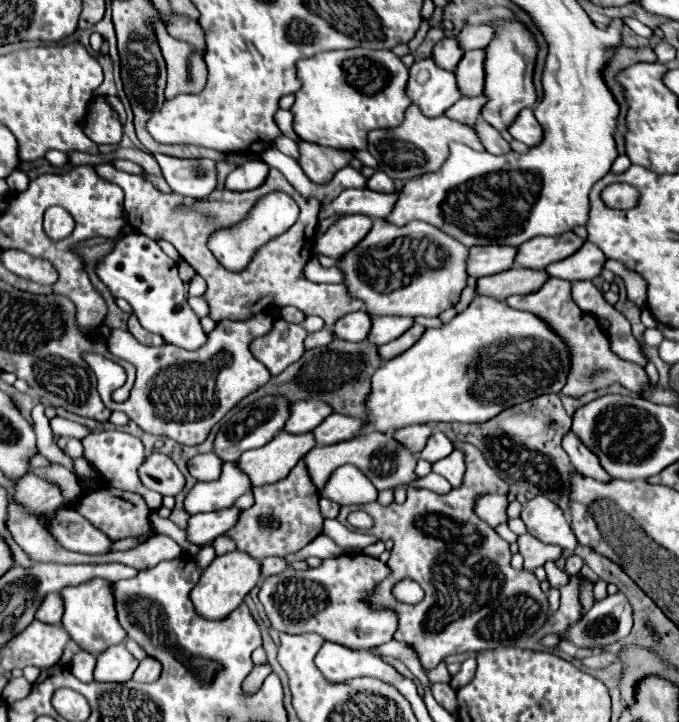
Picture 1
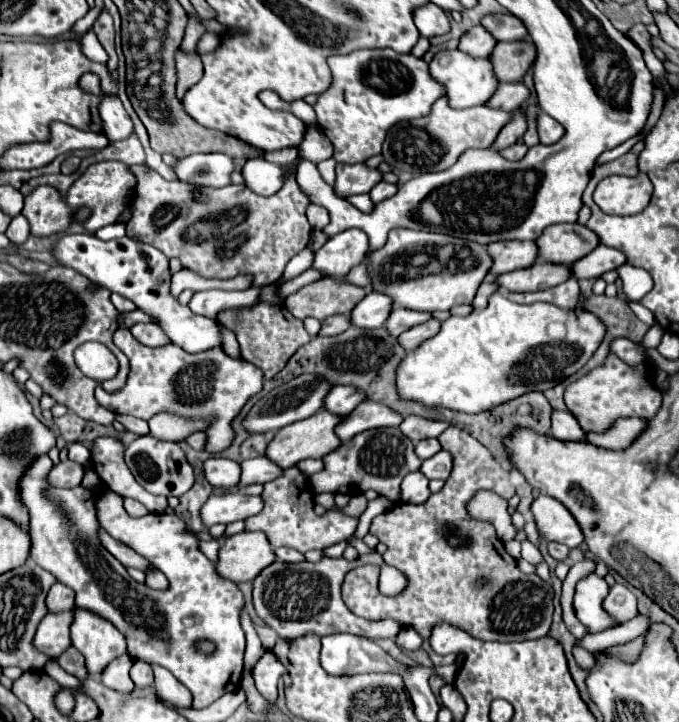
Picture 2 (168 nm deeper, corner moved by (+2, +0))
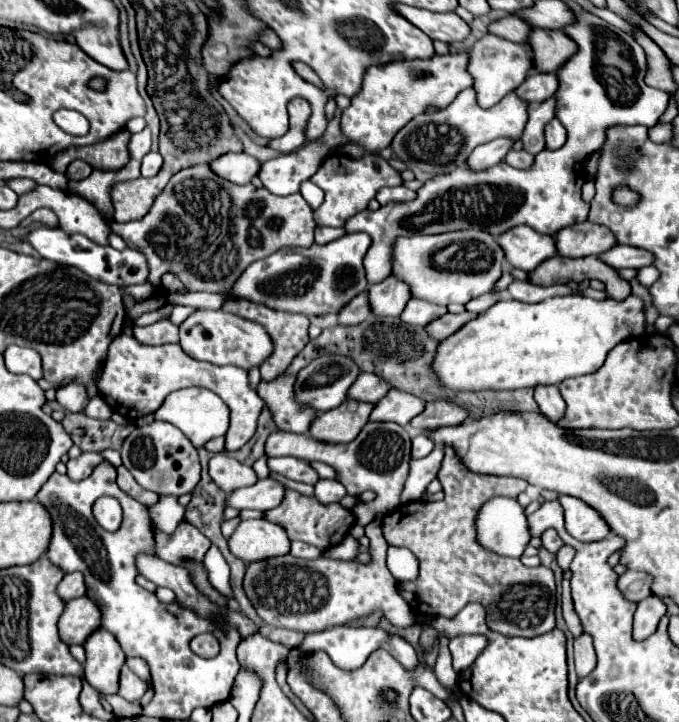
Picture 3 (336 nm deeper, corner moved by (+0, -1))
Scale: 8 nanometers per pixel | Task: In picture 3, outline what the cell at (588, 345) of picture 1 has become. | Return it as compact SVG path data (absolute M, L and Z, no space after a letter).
M512 282L508 286L508 294L510 298L514 300L520 300L520 302L542 302L546 298L554 298L554 296L570 296L572 294L572 288L570 286L534 286L530 282Z

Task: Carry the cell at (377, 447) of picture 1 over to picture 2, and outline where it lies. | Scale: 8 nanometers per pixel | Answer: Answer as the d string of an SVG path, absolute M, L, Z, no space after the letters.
M380 427L362 431L342 443L334 453L328 453L324 457L324 471L314 473L308 481L314 493L346 493L352 497L374 489L390 503L396 503L404 475L418 471L420 465L422 461L416 457L412 441L398 427Z

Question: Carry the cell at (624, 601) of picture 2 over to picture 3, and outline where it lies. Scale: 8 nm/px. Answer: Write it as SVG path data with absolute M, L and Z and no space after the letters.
M628 570L626 574L622 574L618 578L618 588L624 594L624 598L638 604L640 600L644 600L650 594L650 590L648 590L648 574L636 574L636 572Z

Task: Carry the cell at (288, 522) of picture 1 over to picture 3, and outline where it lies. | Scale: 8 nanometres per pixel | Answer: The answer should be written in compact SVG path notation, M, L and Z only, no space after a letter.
M286 490L282 504L264 512L264 518L268 522L282 526L288 534L288 540L292 540L292 542L300 540L300 542L312 544L320 550L328 550L328 548L340 544L348 536L348 532L356 520L354 514L350 510L342 508L340 504L320 504L316 498L304 498L302 494L298 494L294 490Z

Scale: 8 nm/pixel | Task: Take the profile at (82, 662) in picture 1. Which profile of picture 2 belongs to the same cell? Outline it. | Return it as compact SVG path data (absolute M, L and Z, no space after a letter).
M76 647L66 649L66 653L62 653L62 655L58 657L58 663L62 665L64 671L68 671L70 675L76 675L78 679L86 679L86 677L88 677L84 657L82 657L82 653L80 653Z

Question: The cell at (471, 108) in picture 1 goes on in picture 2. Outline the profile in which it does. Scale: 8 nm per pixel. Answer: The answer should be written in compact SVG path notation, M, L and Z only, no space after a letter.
M500 83L500 87L496 89L496 93L490 97L486 105L504 111L516 111L524 103L528 103L530 97L532 97L530 89L524 83Z

